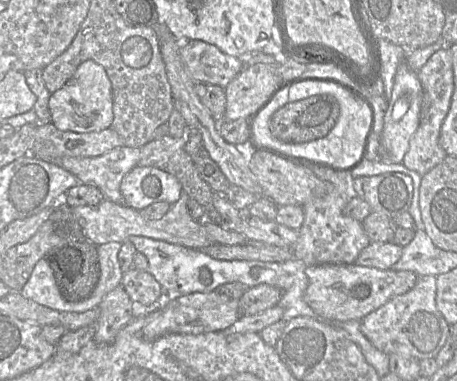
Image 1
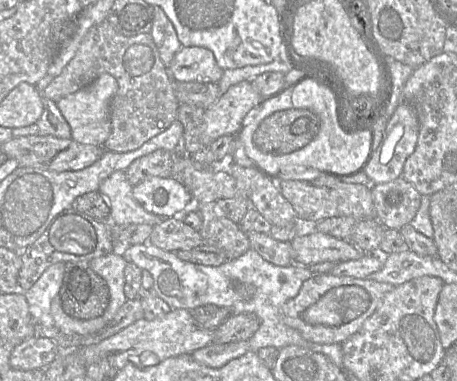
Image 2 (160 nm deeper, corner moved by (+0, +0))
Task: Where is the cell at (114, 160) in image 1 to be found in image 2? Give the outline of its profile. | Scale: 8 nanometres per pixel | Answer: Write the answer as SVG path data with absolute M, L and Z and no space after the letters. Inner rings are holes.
M115 171L104 179L98 192L108 201L110 221L118 226L130 224L157 225L161 217L143 209L132 194L132 185L126 177L126 171Z

